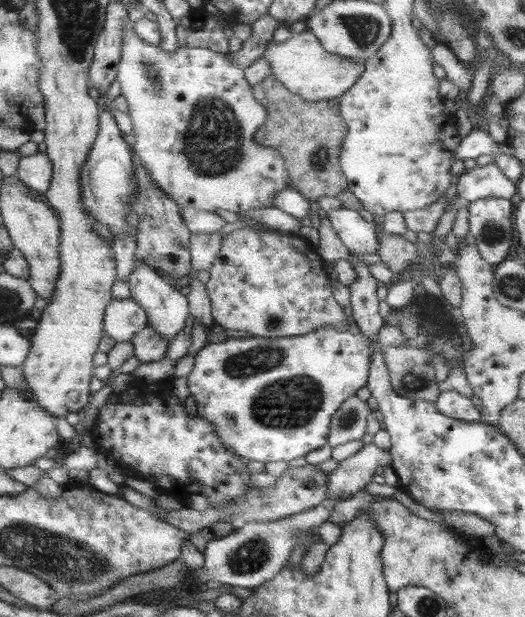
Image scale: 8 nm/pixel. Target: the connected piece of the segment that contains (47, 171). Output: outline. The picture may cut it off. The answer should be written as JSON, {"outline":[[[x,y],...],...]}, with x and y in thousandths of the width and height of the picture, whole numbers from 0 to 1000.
{"outline":[[[69,248],[38,254],[30,282],[42,295],[59,306],[86,314],[97,305],[97,292],[103,285],[103,264],[97,254],[86,248]]]}

